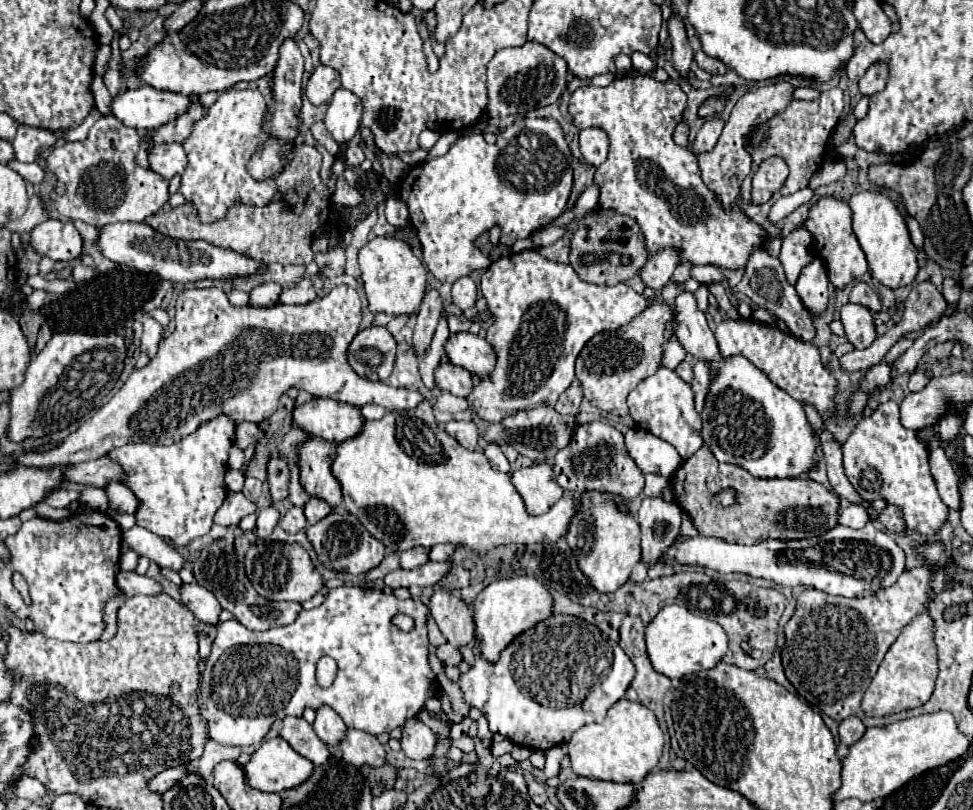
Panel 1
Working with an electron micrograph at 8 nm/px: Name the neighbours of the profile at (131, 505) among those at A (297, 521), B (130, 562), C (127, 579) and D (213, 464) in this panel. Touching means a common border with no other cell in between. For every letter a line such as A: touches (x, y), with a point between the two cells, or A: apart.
A: apart
B: apart
C: apart
D: touches (132, 493)

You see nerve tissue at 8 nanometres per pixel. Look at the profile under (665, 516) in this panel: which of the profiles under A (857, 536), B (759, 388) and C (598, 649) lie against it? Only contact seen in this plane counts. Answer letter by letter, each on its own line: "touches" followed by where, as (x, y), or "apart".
A: touches (666, 549)
B: apart
C: apart

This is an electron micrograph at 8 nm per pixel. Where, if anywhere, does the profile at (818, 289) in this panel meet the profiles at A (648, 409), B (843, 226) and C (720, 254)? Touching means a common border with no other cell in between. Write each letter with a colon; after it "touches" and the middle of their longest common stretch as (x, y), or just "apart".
A: apart
B: touches (824, 265)
C: apart

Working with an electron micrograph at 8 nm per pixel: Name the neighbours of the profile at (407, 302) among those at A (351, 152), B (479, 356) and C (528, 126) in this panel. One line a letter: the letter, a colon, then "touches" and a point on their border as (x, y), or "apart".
A: apart
B: apart
C: touches (425, 266)

